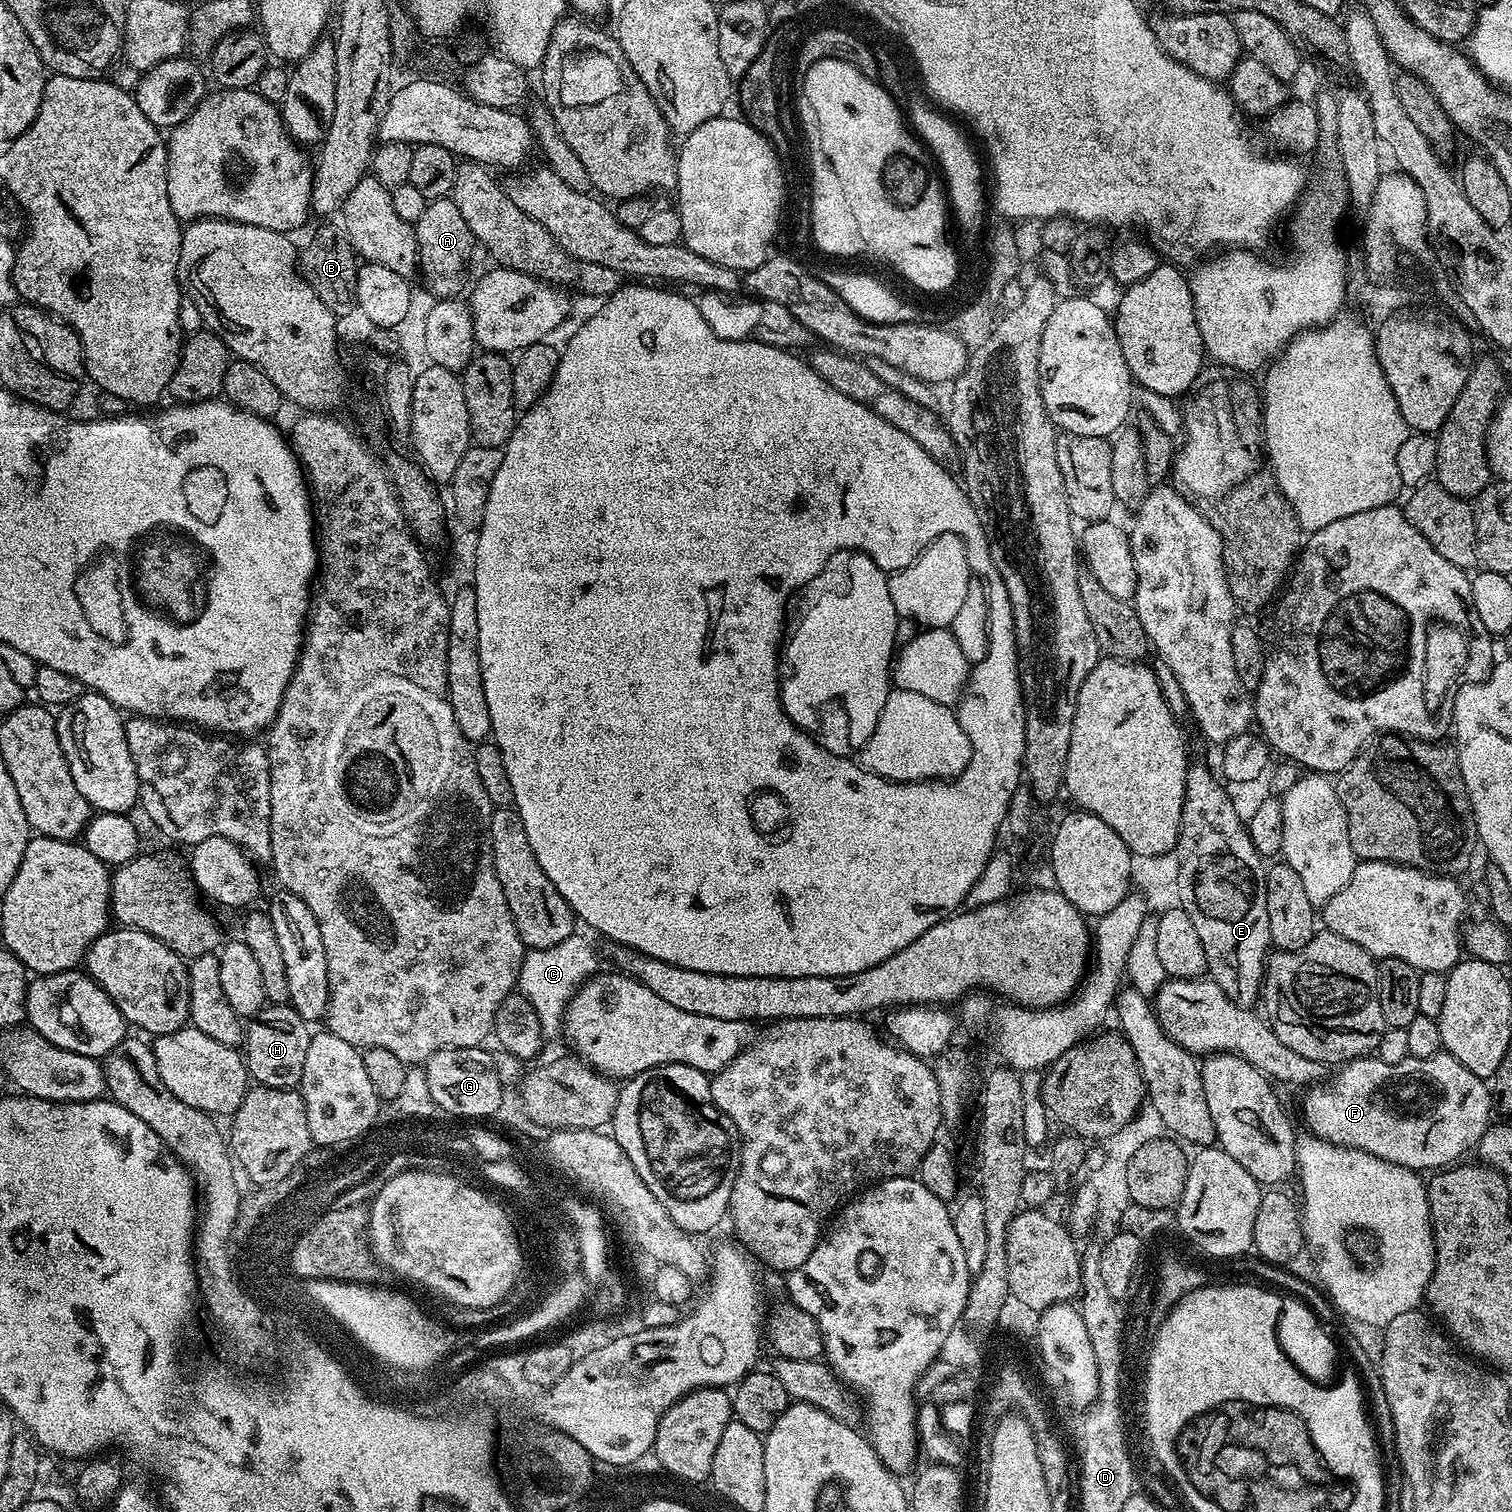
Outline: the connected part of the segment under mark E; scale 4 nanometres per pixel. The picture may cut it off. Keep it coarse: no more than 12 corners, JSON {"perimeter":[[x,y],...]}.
{"perimeter":[[1206,765],[1189,767],[1174,892],[1207,975],[1262,996],[1266,864]]}

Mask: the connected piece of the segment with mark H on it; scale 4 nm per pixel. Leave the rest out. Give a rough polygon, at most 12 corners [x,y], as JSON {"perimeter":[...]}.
{"perimeter":[[288,1004],[247,1025],[249,1077],[295,1089],[314,1032]]}

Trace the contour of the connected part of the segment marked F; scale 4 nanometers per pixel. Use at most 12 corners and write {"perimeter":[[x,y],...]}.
{"perimeter":[[1443,1050],[1351,1060],[1305,1091],[1309,1129],[1443,1170],[1494,1116]]}

